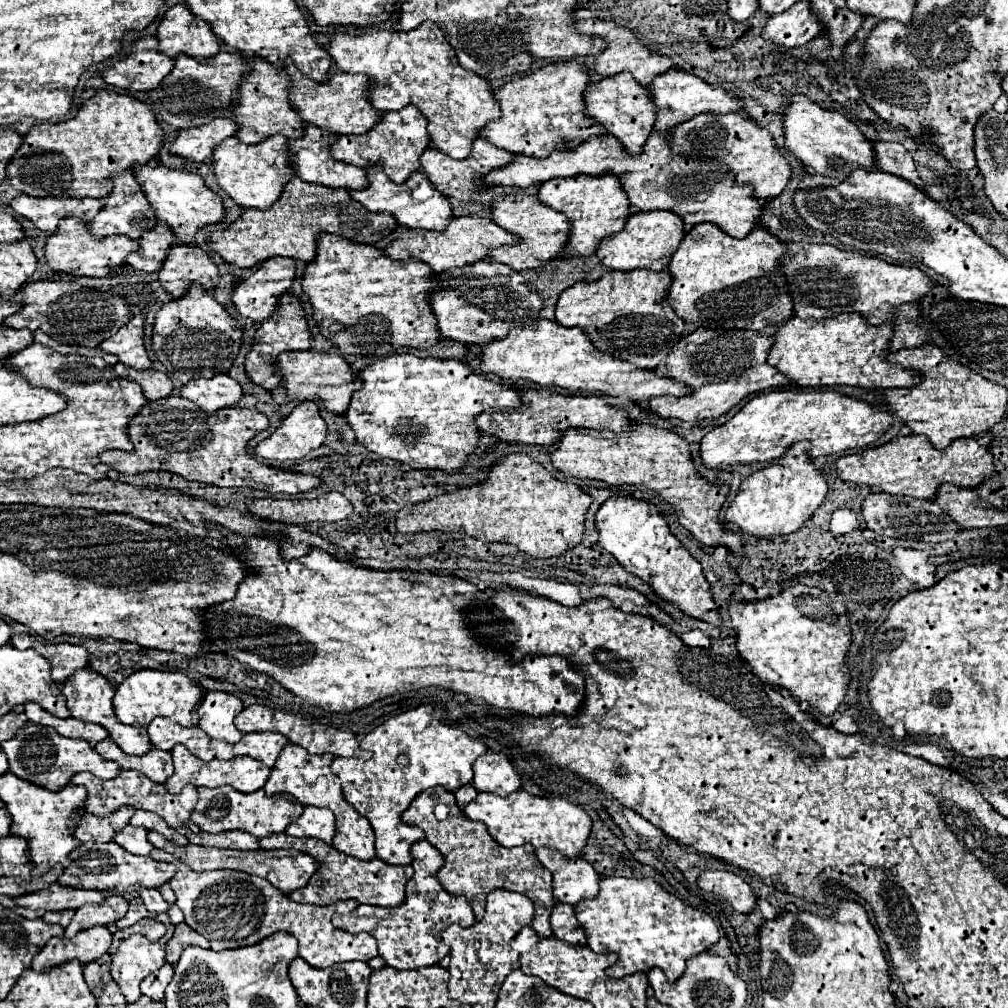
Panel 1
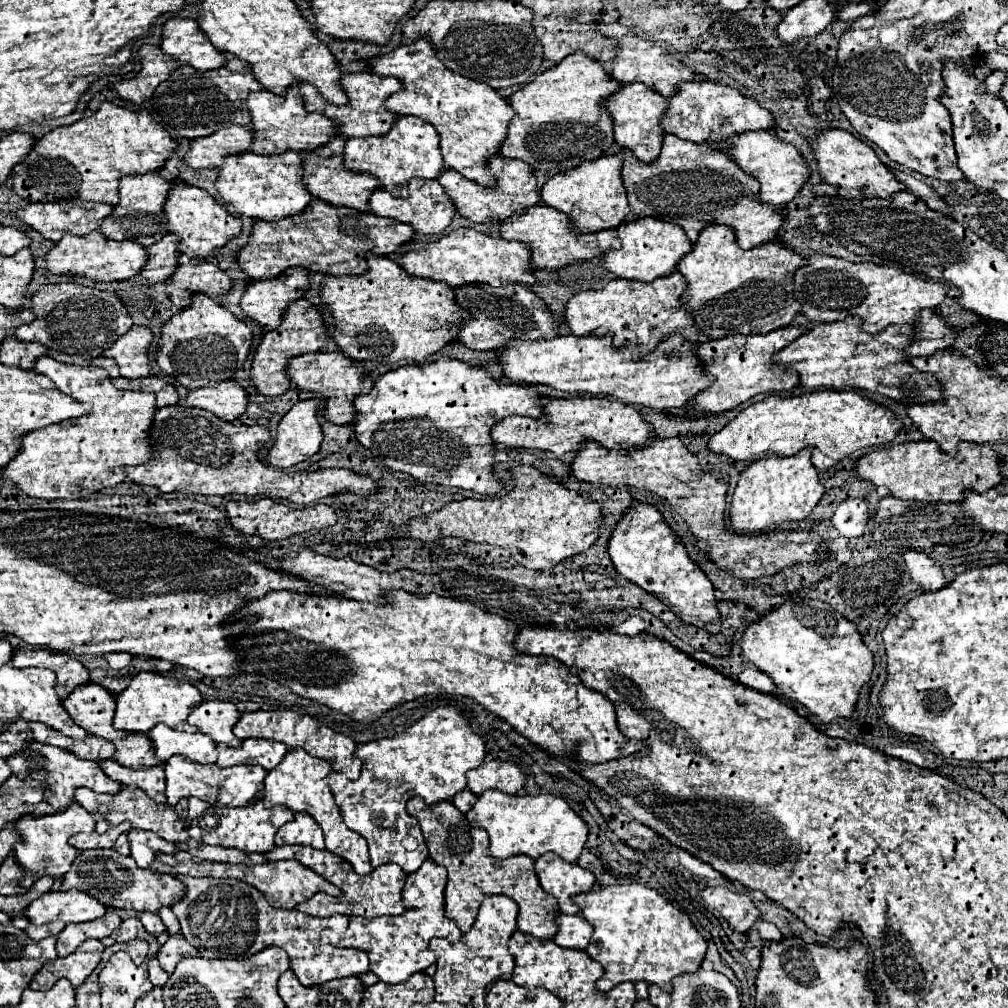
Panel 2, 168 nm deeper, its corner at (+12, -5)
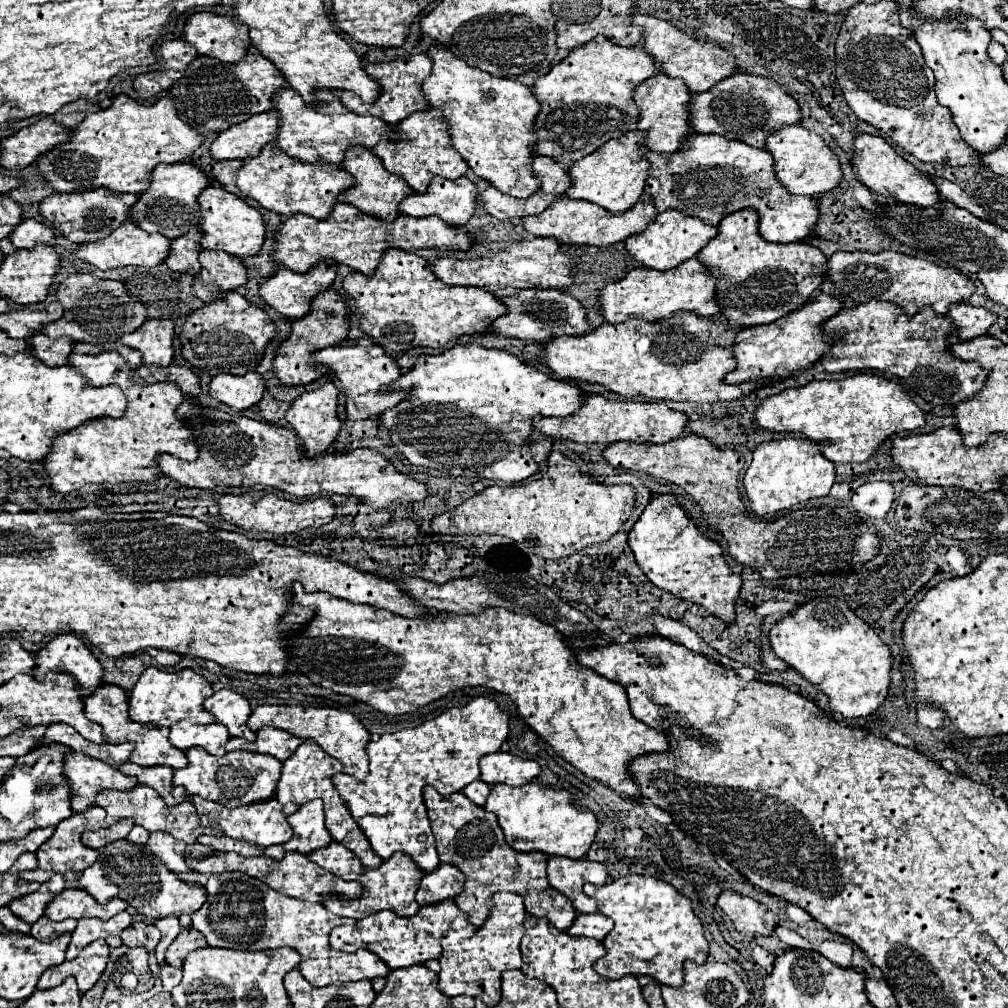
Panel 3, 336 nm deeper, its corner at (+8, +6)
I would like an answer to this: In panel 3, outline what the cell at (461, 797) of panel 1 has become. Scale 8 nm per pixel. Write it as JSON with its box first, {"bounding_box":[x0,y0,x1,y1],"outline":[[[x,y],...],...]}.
{"bounding_box":[462,779,490,805],"outline":[[[476,779],[474,783],[466,785],[466,787],[462,789],[462,793],[464,793],[472,803],[476,803],[476,805],[484,805],[486,797],[490,795],[490,785],[484,783],[484,781],[480,781],[480,779]]]}

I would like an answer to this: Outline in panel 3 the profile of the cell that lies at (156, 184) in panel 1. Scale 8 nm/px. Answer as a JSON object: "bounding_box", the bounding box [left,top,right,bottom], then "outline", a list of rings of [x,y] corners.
{"bounding_box":[198,185,266,257],"outline":[[[210,185],[198,195],[198,205],[200,205],[200,213],[202,213],[200,229],[204,231],[200,245],[204,249],[226,251],[226,253],[238,255],[238,257],[250,257],[260,251],[264,233],[266,233],[264,221],[262,221],[262,215],[254,207],[250,207],[246,201],[224,191],[222,187]]]}

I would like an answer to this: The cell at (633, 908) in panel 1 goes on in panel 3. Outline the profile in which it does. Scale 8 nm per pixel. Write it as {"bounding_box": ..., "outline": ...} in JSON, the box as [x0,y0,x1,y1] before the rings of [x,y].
{"bounding_box":[584,875,708,987],"outline":[[[626,875],[606,885],[584,885],[584,893],[598,901],[598,911],[614,921],[614,929],[604,937],[606,955],[596,961],[594,969],[608,979],[624,975],[650,975],[658,983],[680,987],[682,963],[686,959],[702,965],[708,957],[704,927],[690,907],[690,899],[680,895],[672,885],[648,877]]]}

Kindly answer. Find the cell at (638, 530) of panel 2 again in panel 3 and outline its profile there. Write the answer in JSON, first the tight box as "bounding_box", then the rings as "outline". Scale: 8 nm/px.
{"bounding_box":[628,495,742,623],"outline":[[[674,495],[654,497],[628,533],[628,545],[644,575],[660,589],[670,591],[678,599],[702,605],[726,623],[734,621],[734,603],[742,579],[732,573],[722,557],[722,547],[706,539],[686,517]]]}

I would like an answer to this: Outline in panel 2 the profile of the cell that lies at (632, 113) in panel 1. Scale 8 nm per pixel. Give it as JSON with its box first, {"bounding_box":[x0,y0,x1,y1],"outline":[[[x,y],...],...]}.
{"bounding_box":[606,84,668,164],"outline":[[[626,84],[622,86],[620,92],[616,92],[612,98],[608,98],[606,102],[608,112],[612,112],[614,118],[614,134],[616,134],[616,142],[622,148],[628,148],[634,152],[634,156],[646,164],[654,162],[660,156],[660,148],[662,148],[662,138],[664,138],[664,130],[660,126],[664,112],[668,110],[668,98],[664,98],[662,94],[658,94],[656,90],[648,88],[646,84]]]}

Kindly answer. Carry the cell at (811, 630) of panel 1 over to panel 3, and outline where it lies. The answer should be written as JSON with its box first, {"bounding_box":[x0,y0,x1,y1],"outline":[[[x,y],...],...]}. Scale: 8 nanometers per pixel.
{"bounding_box":[768,597,890,717],"outline":[[[838,597],[810,599],[798,605],[790,615],[772,625],[768,641],[776,657],[818,687],[818,691],[828,697],[830,709],[844,717],[872,715],[888,693],[890,649],[876,631],[854,615]]]}

